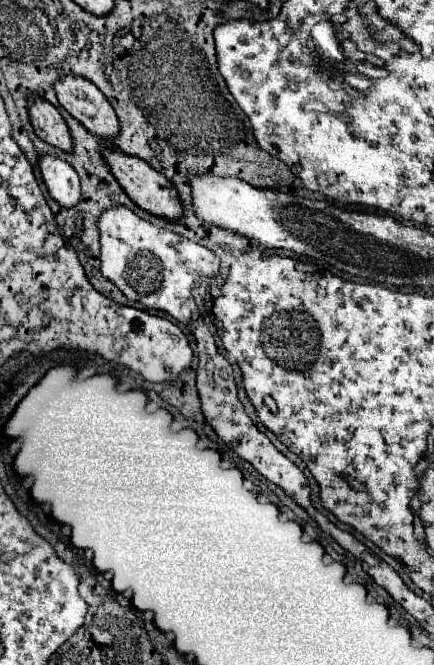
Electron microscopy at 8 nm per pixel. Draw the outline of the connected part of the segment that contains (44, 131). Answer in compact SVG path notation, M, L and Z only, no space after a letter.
M32 99L30 121L32 121L34 133L42 141L46 141L48 145L54 145L56 149L62 149L64 153L74 151L72 133L52 103L46 103L44 99Z

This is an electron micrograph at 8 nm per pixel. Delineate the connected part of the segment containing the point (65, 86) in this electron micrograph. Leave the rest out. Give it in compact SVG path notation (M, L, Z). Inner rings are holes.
M60 79L56 83L56 95L60 105L68 107L68 113L96 137L112 139L120 135L120 121L112 111L112 105L88 79Z

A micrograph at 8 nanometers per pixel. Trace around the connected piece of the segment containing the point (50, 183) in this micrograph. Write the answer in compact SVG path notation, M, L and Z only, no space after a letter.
M44 155L44 157L40 157L40 171L44 175L44 183L46 183L52 199L60 207L72 209L82 201L80 179L66 161Z

